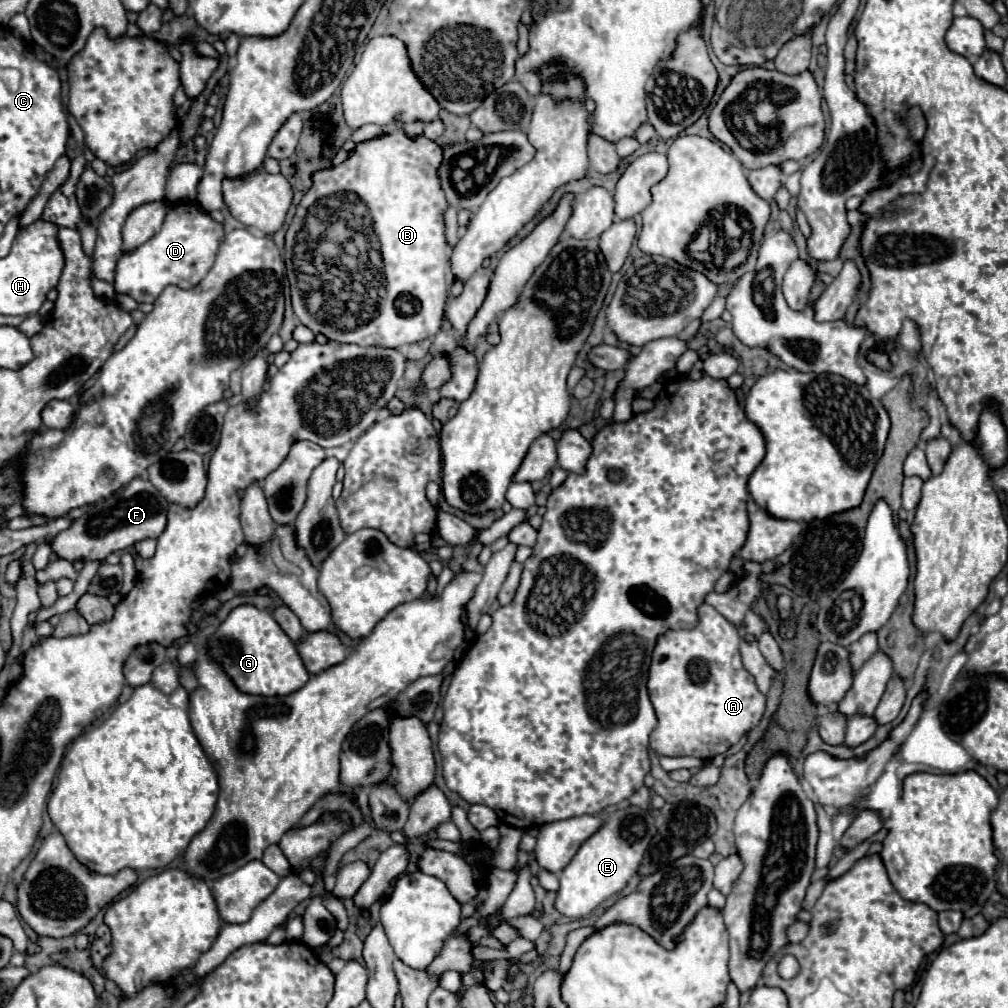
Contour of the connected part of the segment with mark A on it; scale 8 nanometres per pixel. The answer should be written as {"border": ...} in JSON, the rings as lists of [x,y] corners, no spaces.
{"border":[[[703,603],[697,609],[699,623],[693,629],[665,631],[659,635],[649,667],[649,699],[657,713],[657,727],[649,737],[649,747],[667,757],[701,757],[713,759],[731,745],[735,745],[747,731],[757,727],[765,711],[765,695],[757,689],[755,679],[741,663],[737,627],[729,623],[719,611]]]}

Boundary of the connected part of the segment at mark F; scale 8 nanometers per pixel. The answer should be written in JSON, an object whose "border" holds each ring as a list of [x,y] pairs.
{"border":[[[137,477],[123,491],[99,501],[75,519],[71,527],[55,535],[51,547],[67,561],[105,559],[109,553],[133,547],[143,539],[157,539],[167,527],[167,507],[167,499],[149,481]]]}

